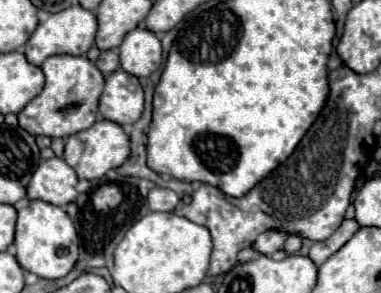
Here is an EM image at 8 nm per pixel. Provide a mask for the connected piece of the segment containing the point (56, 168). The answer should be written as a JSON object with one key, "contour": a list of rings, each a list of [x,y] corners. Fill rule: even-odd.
{"contour":[[[52,157],[38,165],[30,183],[28,183],[28,199],[42,199],[46,203],[64,207],[76,199],[76,183],[78,177],[74,169],[60,157]]]}

